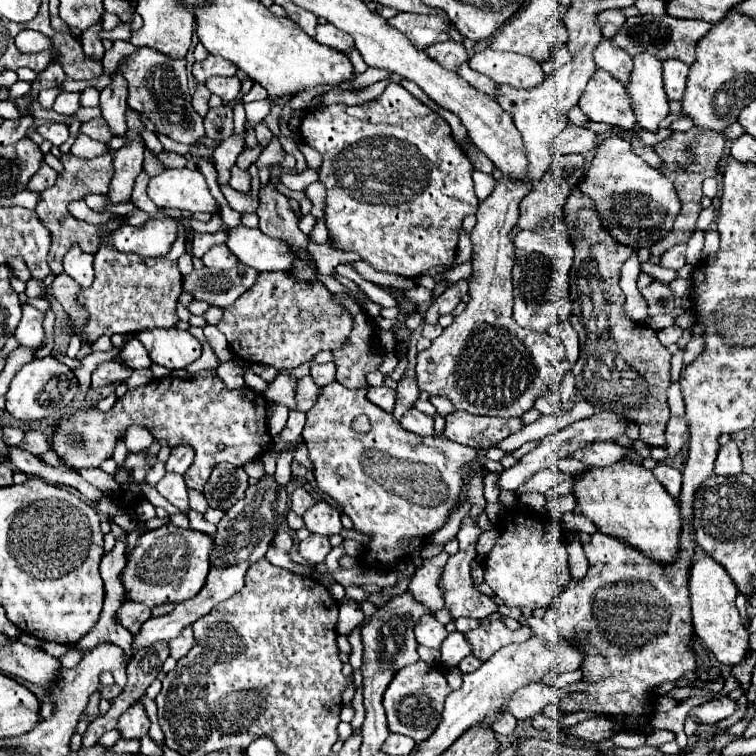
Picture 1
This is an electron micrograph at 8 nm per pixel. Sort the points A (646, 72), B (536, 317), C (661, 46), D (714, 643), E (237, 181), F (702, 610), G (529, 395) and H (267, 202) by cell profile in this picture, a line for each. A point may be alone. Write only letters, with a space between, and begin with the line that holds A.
A
B
C
D F
E
G
H

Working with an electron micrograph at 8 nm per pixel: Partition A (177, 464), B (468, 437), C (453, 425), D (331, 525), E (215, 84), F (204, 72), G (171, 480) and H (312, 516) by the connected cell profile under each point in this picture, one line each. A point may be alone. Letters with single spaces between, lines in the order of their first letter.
A
B C
D H
E
F
G

